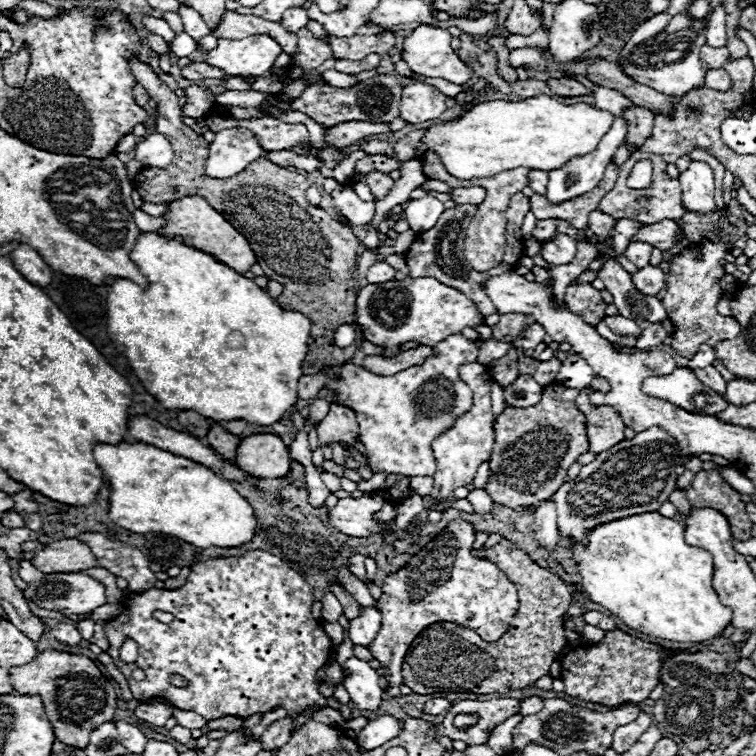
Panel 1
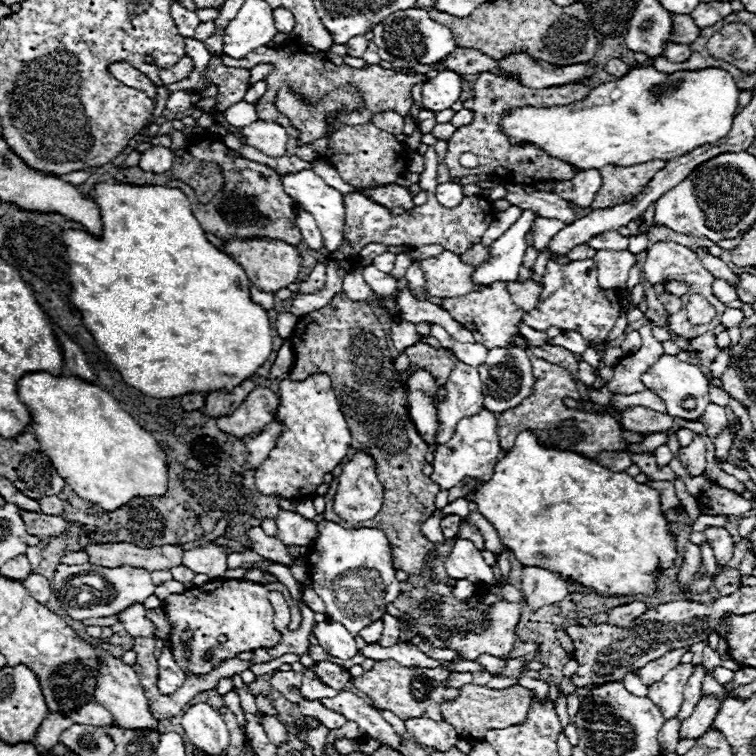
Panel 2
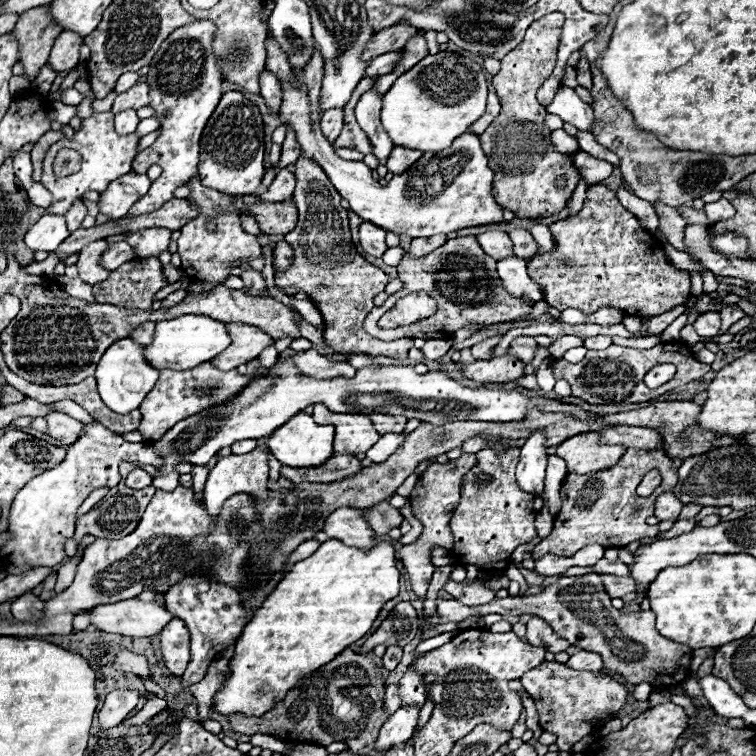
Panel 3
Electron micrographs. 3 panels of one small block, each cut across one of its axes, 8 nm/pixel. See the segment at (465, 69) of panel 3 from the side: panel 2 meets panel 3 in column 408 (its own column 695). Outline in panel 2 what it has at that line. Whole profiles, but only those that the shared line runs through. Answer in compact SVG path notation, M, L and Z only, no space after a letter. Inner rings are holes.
M652 64L648 66L638 66L632 68L626 76L614 80L614 82L604 82L596 88L590 90L590 94L574 104L568 106L552 106L552 108L520 108L520 110L512 110L506 118L504 124L500 124L500 128L504 128L504 132L508 132L508 136L512 136L512 142L532 142L538 148L544 148L546 152L550 152L550 156L560 158L562 162L568 162L576 168L602 168L606 164L614 164L614 166L632 166L632 164L644 164L650 160L674 160L676 156L682 156L686 152L690 152L692 148L704 146L704 144L712 144L712 140L718 140L722 136L726 136L732 128L734 116L736 116L736 108L738 108L738 96L740 96L740 88L736 86L736 82L732 80L732 76L722 70L722 68L704 68L704 70L680 70L674 74L664 74L658 72Z

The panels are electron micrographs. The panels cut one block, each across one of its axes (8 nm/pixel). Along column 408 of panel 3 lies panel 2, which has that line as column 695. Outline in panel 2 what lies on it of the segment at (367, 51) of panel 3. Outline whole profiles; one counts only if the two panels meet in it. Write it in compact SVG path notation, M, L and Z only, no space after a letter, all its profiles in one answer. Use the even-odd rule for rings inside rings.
M672 14L672 42L678 44L690 44L692 40L696 40L696 36L700 36L700 28L696 28L696 24L692 24L690 16L674 16Z

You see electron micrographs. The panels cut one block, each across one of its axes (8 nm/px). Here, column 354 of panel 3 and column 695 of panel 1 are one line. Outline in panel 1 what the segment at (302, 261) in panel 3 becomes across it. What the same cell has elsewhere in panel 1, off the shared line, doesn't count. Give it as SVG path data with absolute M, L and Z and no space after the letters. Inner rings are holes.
M704 242L702 246L696 246L696 250L684 250L682 254L674 256L670 264L662 304L668 312L668 318L674 322L674 340L670 346L684 358L692 358L700 344L714 348L716 342L730 340L740 334L740 324L734 318L720 316L716 310L716 304L722 298L722 286L718 280L726 274L726 254L728 250L722 242Z

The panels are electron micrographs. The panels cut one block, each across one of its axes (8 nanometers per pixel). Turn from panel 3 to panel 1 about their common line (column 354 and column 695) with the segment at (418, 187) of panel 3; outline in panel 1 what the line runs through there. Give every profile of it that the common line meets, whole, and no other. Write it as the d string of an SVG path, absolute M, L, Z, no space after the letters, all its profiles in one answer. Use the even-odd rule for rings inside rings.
M690 162L688 170L680 174L682 204L686 212L710 214L716 212L714 204L714 174L706 162Z

